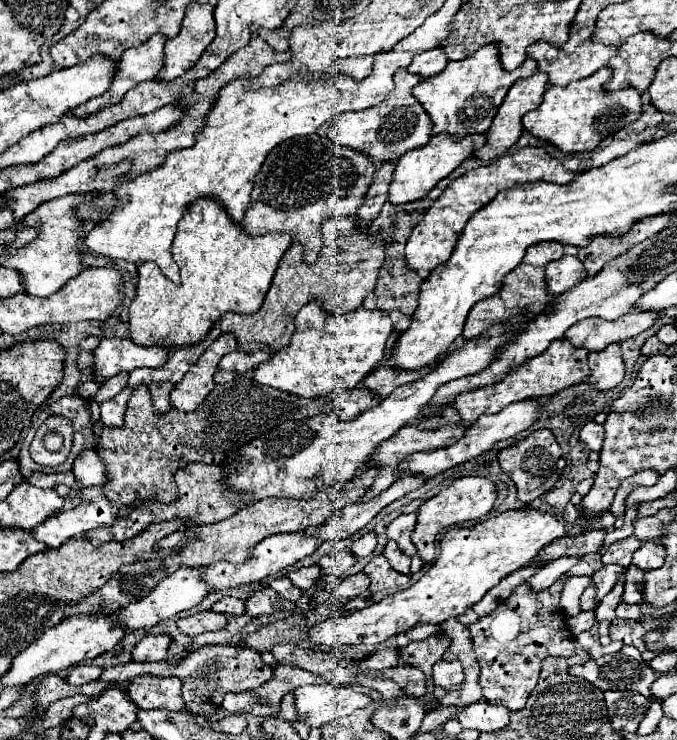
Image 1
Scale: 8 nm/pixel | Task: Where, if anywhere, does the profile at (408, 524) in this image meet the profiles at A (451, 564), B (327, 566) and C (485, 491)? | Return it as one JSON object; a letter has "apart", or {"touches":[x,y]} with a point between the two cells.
{"A":"apart","B":"apart","C":{"touches":[412,532]}}

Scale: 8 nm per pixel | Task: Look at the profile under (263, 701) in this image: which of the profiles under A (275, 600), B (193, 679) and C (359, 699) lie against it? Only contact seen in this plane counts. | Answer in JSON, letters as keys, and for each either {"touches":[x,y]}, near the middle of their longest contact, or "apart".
{"A":"apart","B":{"touches":[249,689]},"C":{"touches":[311,684]}}

